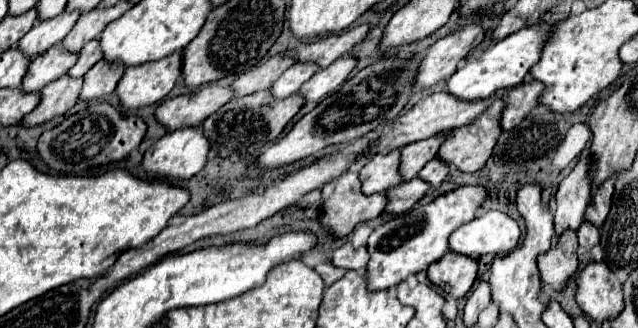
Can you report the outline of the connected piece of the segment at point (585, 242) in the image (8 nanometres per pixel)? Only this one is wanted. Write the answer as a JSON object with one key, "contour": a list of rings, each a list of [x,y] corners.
{"contour":[[[582,220],[582,226],[576,230],[576,234],[582,250],[592,250],[600,242],[600,230],[596,226],[590,226],[590,222],[586,220]]]}

